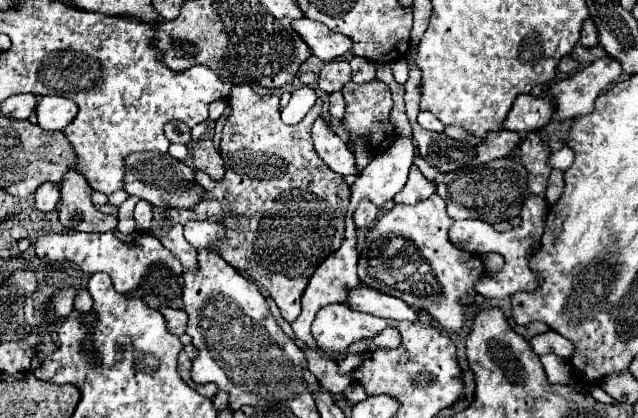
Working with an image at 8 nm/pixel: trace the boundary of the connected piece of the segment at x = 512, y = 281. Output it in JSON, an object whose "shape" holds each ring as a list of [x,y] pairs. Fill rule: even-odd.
{"shape":[[[531,194],[526,198],[526,206],[522,206],[522,224],[512,228],[510,232],[496,232],[488,222],[484,220],[456,220],[450,228],[450,240],[454,246],[470,250],[472,254],[486,254],[486,252],[498,252],[504,256],[506,264],[498,274],[486,274],[480,278],[476,290],[482,296],[488,298],[506,298],[514,292],[526,290],[532,292],[540,286],[542,278],[536,270],[530,268],[532,252],[540,248],[540,238],[544,234],[544,221],[549,210],[549,204],[544,196]]]}

